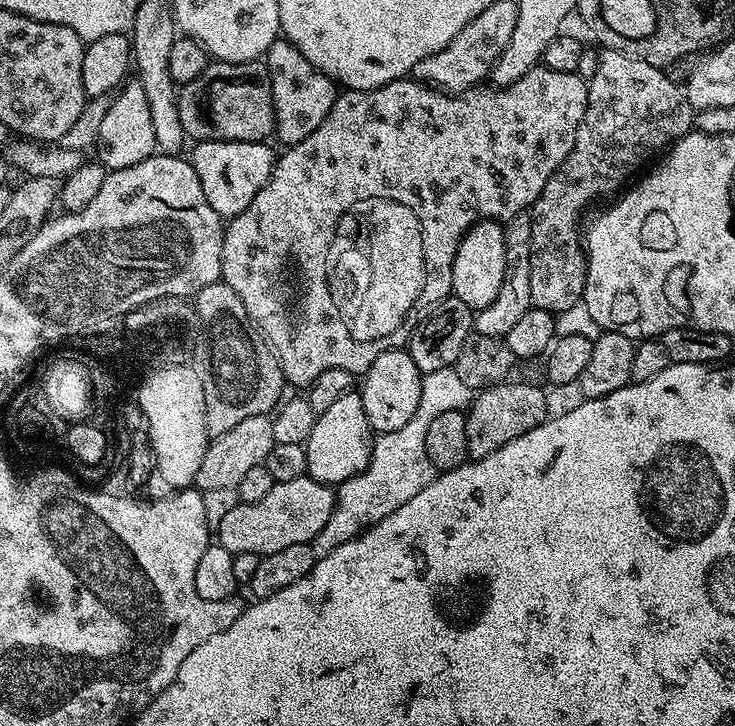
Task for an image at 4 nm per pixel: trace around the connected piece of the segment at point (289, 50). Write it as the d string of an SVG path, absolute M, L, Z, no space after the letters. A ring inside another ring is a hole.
M277 38L268 48L266 63L268 74L272 78L272 101L276 115L275 139L280 139L281 145L291 146L302 142L302 138L310 138L310 134L314 134L314 130L318 130L318 126L322 126L326 114L330 114L330 106L334 106L338 95L336 81L331 80L325 72L319 72L302 54L302 50L298 50L298 46L294 46L290 41L283 38Z

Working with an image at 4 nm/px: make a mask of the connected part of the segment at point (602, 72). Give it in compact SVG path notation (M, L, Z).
M606 50L600 52L598 74L594 74L594 78L587 81L588 101L586 110L582 114L582 122L578 126L574 146L570 154L566 154L562 166L558 166L558 170L550 174L550 182L546 182L542 194L538 194L530 209L532 222L530 298L532 307L553 314L570 310L570 306L581 303L584 298L588 265L582 243L582 220L580 224L580 215L583 214L584 207L594 203L595 200L602 199L603 196L615 197L641 171L639 168L647 160L655 161L687 132L693 131L694 109L688 101L687 91L681 85L672 82L667 77L665 69L650 66L650 62L639 60L627 51L624 52L606 52Z

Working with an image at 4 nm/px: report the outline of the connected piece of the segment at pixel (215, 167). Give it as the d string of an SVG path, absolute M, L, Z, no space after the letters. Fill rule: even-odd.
M201 140L191 145L190 162L198 174L198 182L202 182L202 194L206 194L206 202L214 206L220 217L231 218L242 214L242 210L254 202L254 194L266 186L274 163L274 152L272 156L268 146L264 142L255 144L225 140Z

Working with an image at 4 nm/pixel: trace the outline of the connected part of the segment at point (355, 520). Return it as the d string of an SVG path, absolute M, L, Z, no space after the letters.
M455 367L423 373L422 398L418 398L418 410L414 410L414 418L410 418L410 422L398 430L379 433L372 441L372 453L363 472L335 489L336 505L330 514L330 522L326 522L326 526L322 526L322 530L318 530L312 539L312 549L317 558L330 554L330 550L338 550L338 546L373 528L382 522L382 518L394 514L398 506L406 506L410 498L430 486L438 473L430 458L426 458L426 433L434 423L434 418L447 412L467 409L473 395L473 389L468 388L462 378L458 378Z

